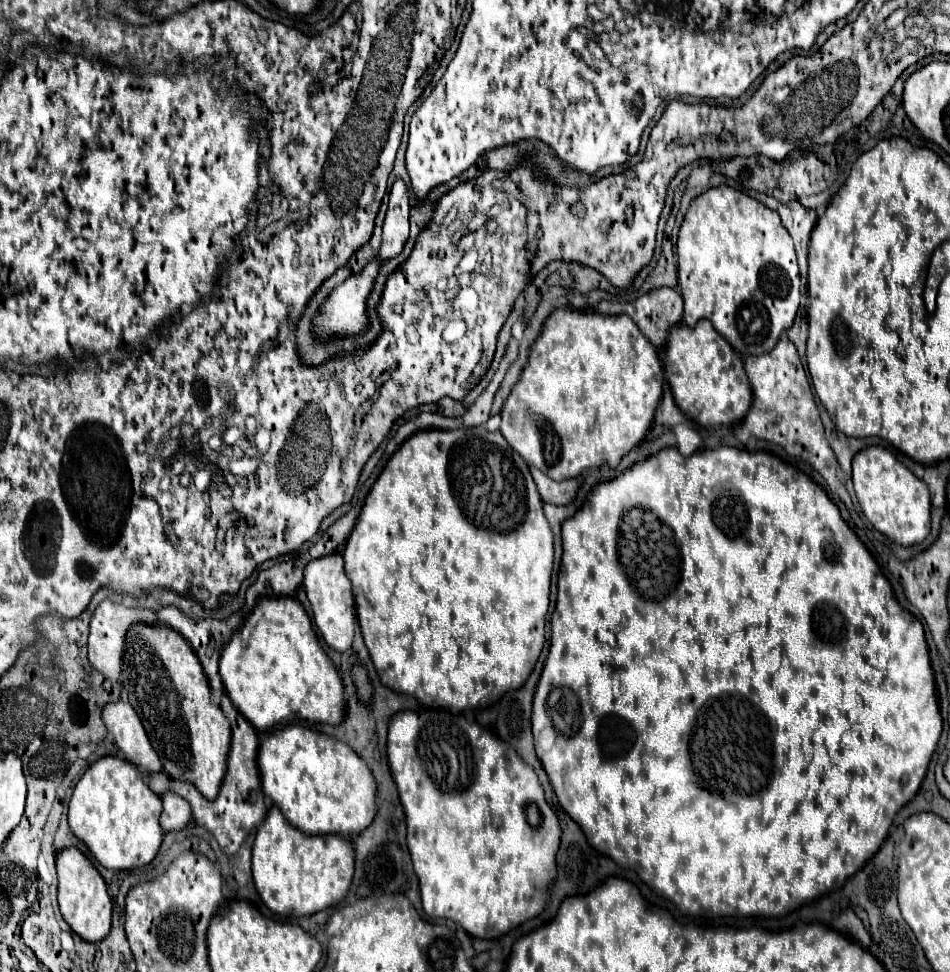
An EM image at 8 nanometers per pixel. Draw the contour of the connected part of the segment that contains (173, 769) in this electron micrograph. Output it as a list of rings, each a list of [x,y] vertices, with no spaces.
[[[162,624],[130,628],[122,664],[122,686],[138,712],[164,770],[176,780],[192,782],[198,792],[214,800],[226,776],[230,750],[230,722],[212,702],[206,674],[188,642]]]

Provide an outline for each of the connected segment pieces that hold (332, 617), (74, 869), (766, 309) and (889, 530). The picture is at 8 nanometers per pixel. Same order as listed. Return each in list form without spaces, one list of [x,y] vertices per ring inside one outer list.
[[[328,554],[324,558],[312,560],[304,570],[304,590],[308,594],[308,600],[312,604],[314,622],[318,630],[322,632],[326,644],[334,648],[336,652],[344,652],[350,648],[354,638],[354,596],[350,580],[344,572],[344,562],[340,554]]]
[[[66,848],[56,856],[58,868],[58,904],[64,920],[68,926],[86,942],[100,942],[110,932],[110,918],[112,918],[112,900],[108,896],[106,882],[94,868],[94,864],[78,850]]]
[[[718,186],[718,188],[710,188],[708,192],[700,194],[688,208],[684,222],[680,226],[680,234],[678,234],[678,284],[682,290],[682,298],[684,298],[684,324],[694,328],[698,320],[708,318],[712,322],[712,326],[732,344],[732,348],[740,354],[766,354],[772,350],[772,346],[776,346],[778,338],[782,332],[786,332],[798,314],[798,306],[800,306],[800,274],[798,274],[798,262],[796,262],[796,254],[794,254],[794,242],[792,238],[788,238],[788,232],[784,230],[780,218],[776,218],[776,212],[770,210],[768,206],[764,206],[762,202],[750,198],[748,194],[734,190],[730,186]]]
[[[872,446],[856,454],[852,462],[852,480],[864,516],[886,538],[900,546],[912,546],[930,534],[930,492],[920,478],[892,456],[890,450]]]

